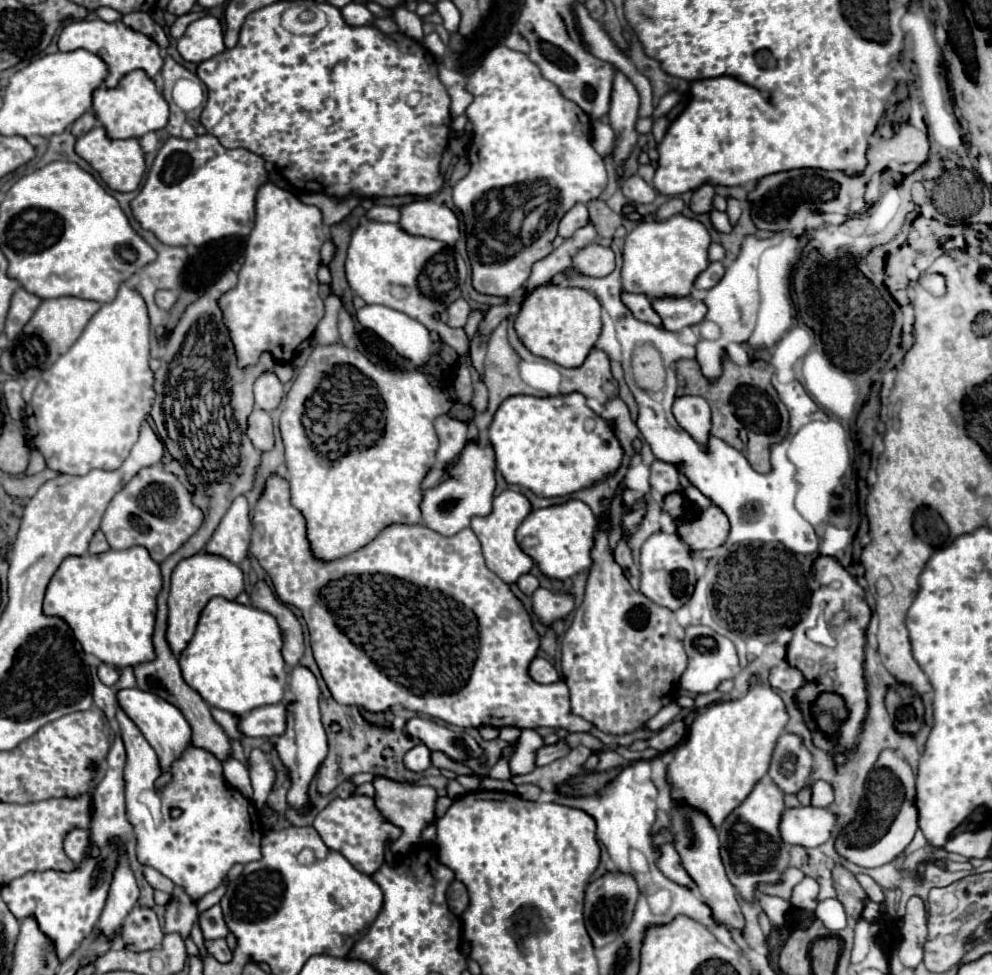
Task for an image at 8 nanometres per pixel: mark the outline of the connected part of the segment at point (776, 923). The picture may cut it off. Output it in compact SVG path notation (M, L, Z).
M763 895L763 897L759 899L759 903L761 903L763 911L767 913L767 917L769 917L769 921L771 921L773 927L783 927L783 925L785 925L785 913L787 913L787 909L789 909L789 903L787 903L787 901L783 901L783 899L779 899L779 897Z

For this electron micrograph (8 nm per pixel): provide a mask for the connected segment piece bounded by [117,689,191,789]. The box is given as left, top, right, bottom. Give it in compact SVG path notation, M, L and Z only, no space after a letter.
M123 689L123 691L117 693L117 701L119 701L121 709L129 715L129 719L139 727L139 731L143 733L147 743L157 753L161 773L159 773L159 777L155 781L155 787L161 789L171 779L171 765L191 745L191 727L189 727L189 723L185 721L185 717L181 715L181 711L177 707L169 705L167 701L161 701L161 697L157 697L153 693L145 693L145 691L139 691L139 689Z

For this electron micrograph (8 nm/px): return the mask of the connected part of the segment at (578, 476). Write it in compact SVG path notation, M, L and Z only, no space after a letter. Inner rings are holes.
M581 393L507 397L493 415L489 441L505 481L531 489L539 497L559 497L589 487L613 473L623 457L611 425L585 405Z

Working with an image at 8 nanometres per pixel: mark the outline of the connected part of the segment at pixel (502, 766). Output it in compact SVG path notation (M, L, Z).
M515 743L513 745L507 745L501 753L501 759L497 761L497 765L489 771L489 777L491 779L511 779L511 771L509 771L509 761L511 761L511 755L515 753Z

